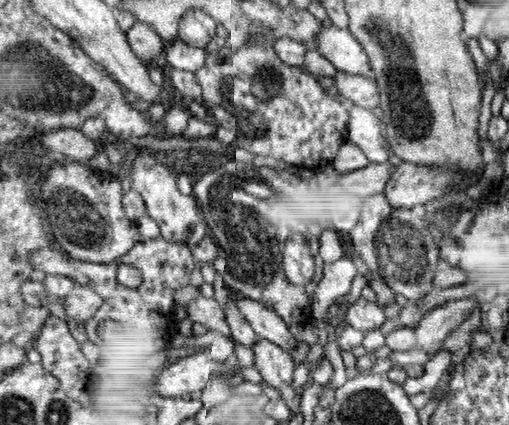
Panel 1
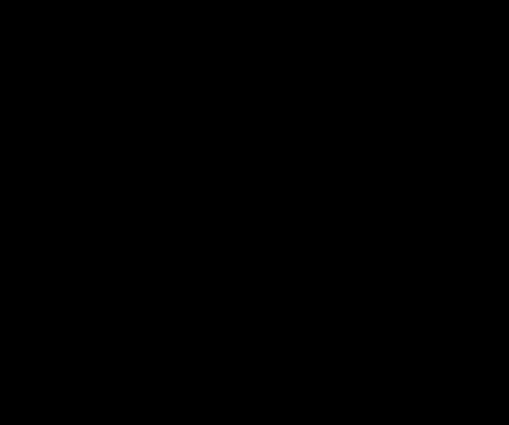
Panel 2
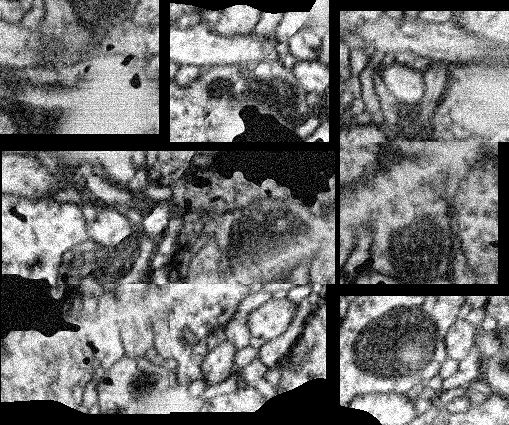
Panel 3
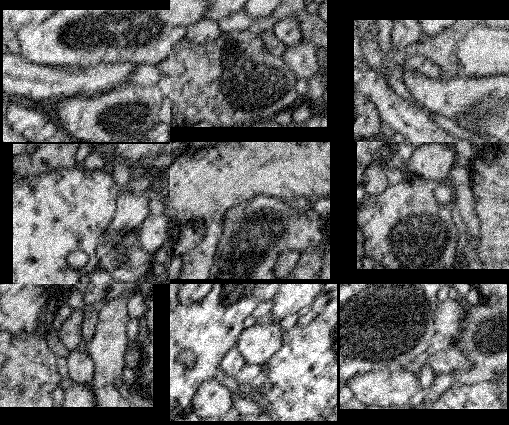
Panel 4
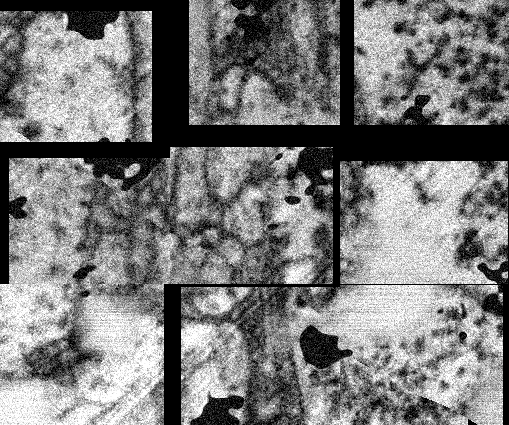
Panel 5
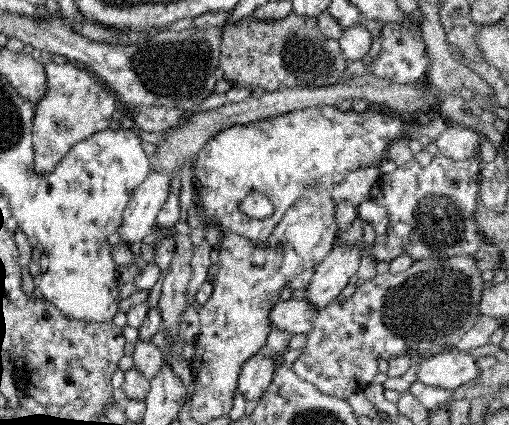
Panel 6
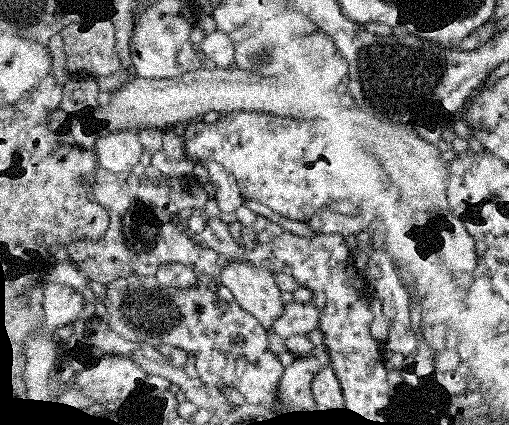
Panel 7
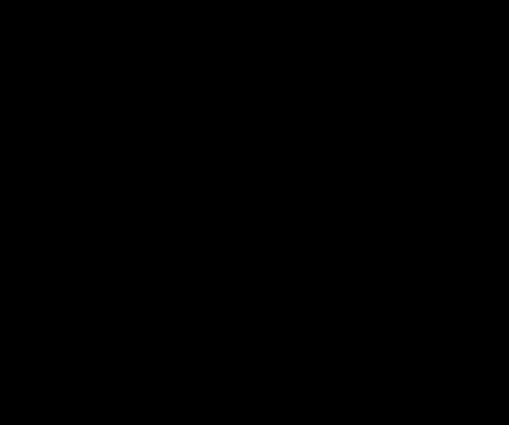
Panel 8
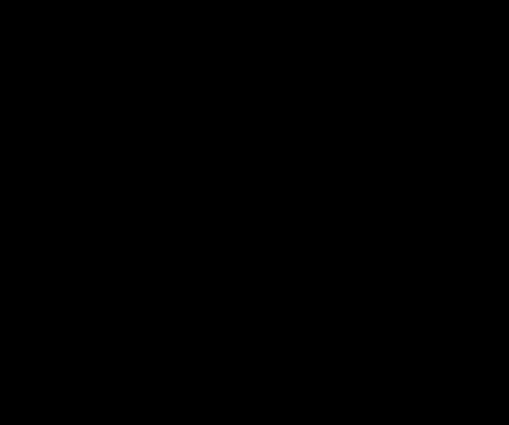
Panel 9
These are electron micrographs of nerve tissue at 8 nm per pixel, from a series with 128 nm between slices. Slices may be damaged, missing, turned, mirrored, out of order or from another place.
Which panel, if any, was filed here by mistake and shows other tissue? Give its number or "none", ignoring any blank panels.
5

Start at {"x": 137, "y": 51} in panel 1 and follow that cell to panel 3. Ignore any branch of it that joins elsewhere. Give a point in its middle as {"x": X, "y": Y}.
{"x": 406, "y": 85}

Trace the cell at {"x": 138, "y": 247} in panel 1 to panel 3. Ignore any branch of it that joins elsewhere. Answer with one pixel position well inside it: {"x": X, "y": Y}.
{"x": 392, "y": 339}

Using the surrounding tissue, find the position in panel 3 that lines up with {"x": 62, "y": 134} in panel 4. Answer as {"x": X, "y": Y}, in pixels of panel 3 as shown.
{"x": 45, "y": 157}

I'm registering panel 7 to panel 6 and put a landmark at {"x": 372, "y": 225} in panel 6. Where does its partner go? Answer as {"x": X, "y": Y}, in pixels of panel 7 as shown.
{"x": 202, "y": 225}

